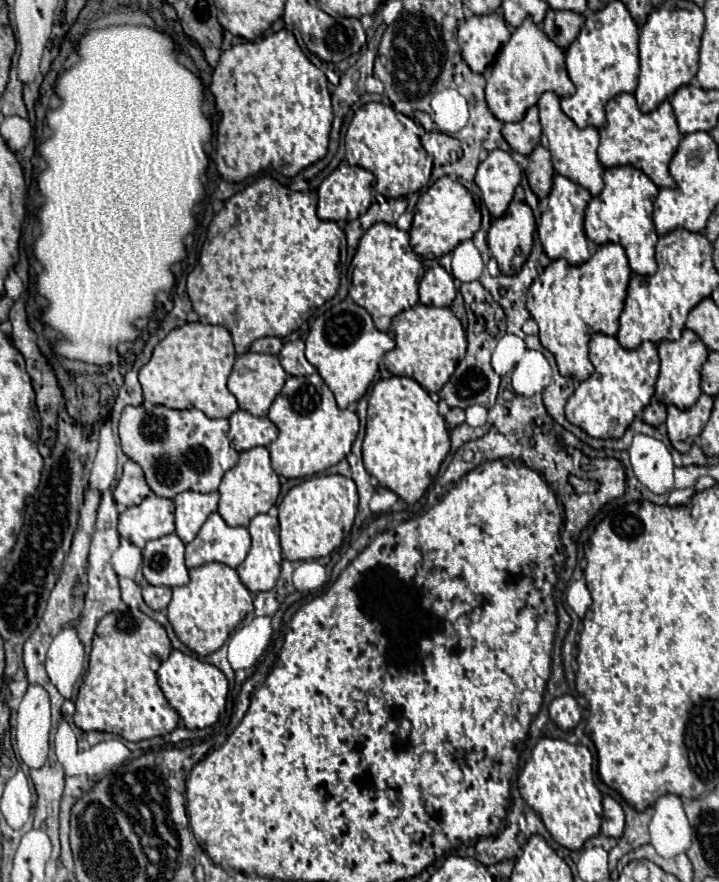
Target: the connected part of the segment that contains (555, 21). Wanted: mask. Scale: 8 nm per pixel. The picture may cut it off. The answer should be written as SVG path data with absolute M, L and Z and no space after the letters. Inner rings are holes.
M548 10L546 18L542 22L542 30L554 44L558 44L562 50L566 50L574 42L574 38L578 36L582 24L584 24L582 14Z

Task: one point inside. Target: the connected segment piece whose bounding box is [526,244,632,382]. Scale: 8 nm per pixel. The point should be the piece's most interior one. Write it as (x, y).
(569, 303)

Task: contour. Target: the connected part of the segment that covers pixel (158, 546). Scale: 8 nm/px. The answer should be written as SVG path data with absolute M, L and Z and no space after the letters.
M176 534L150 540L142 550L142 574L152 586L184 586L190 582L184 566L184 542Z

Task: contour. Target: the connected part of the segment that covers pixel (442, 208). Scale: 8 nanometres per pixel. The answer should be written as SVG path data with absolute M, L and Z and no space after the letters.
M444 176L418 198L410 228L410 246L422 258L440 258L452 252L460 242L470 240L480 225L481 213L472 200L472 194L458 180Z

